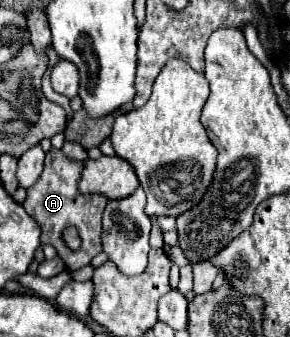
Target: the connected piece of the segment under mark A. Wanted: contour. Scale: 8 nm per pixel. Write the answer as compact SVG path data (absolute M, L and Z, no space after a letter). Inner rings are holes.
M51 149L45 159L45 169L35 185L27 189L27 199L23 203L25 211L41 225L43 245L53 245L59 253L59 257L65 261L65 265L71 271L77 271L91 263L91 259L103 251L101 243L101 231L103 231L103 209L107 205L107 199L103 195L83 195L79 193L79 177L83 173L83 163L69 159L61 149ZM67 227L75 227L81 237L81 247L77 251L69 249L63 241L63 231Z

